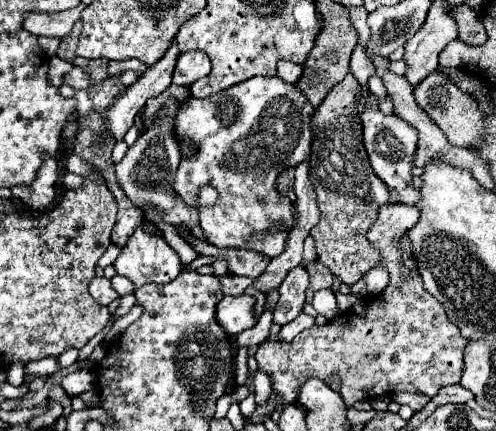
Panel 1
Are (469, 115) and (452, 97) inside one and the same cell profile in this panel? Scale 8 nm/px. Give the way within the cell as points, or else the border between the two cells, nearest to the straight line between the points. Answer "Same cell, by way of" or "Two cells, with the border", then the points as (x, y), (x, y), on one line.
Same cell, by way of (459, 108)

